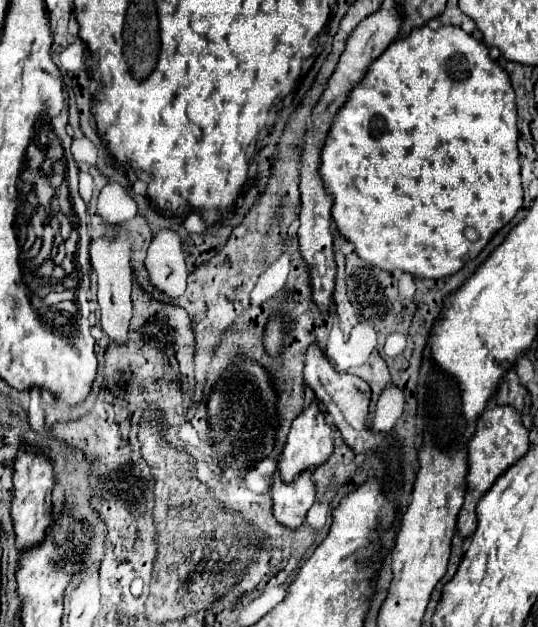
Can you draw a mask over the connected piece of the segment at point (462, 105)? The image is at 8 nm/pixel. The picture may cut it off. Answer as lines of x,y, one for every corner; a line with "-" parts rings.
428,24
416,28
404,40
394,40
384,54
372,62
370,72
366,72
364,80
352,90
348,102
338,112
334,126
326,138
322,150
322,166
320,174
324,176
324,184
328,192
334,196
332,218
338,226
338,232
354,244
356,254
386,272
408,272
416,278
444,278
456,274
468,260
476,258
480,250
492,240
492,236
504,228
522,206
522,184
520,184
520,162
518,162
518,124
516,124
516,96
510,84
508,74
492,62
488,56
488,46
484,42
474,40
458,26
438,26
430,28

